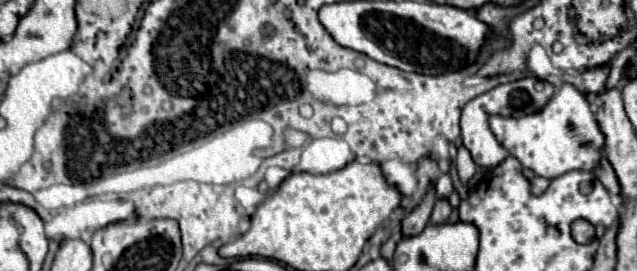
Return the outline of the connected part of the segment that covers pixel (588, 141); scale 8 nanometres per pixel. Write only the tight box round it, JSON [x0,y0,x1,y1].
[489,84,605,180]

